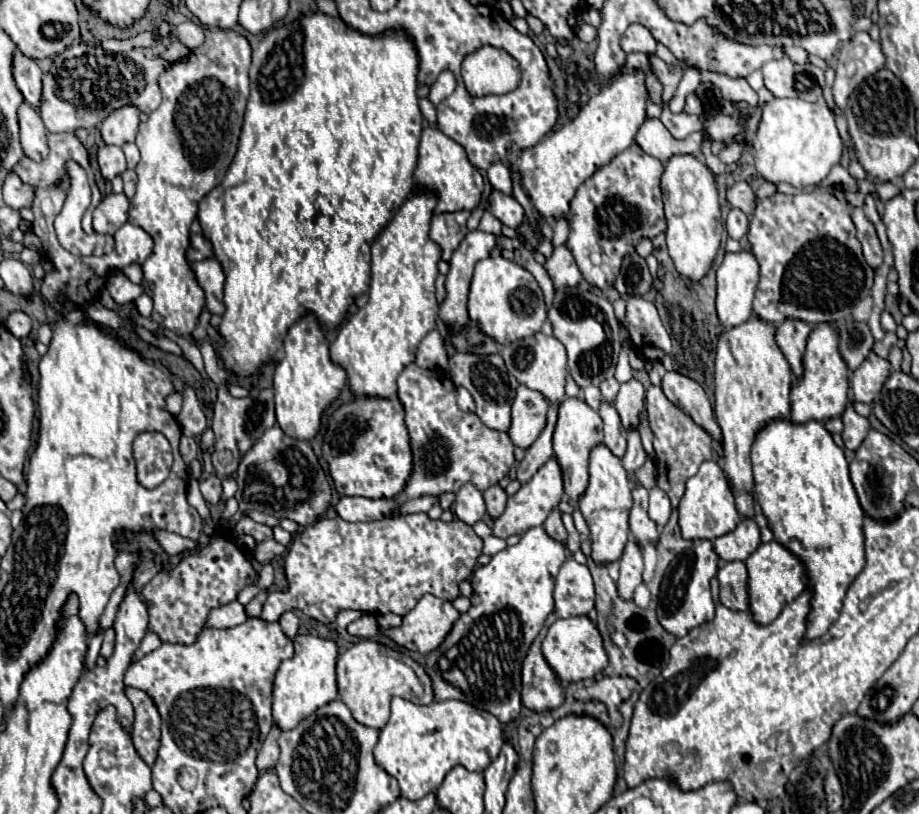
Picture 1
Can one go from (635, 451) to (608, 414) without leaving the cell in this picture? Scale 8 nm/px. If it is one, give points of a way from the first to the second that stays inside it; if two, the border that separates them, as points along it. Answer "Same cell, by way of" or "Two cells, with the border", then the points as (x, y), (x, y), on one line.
Two cells, with the border (622, 458), (625, 455), (627, 449), (628, 442), (626, 437), (628, 436), (628, 433)

